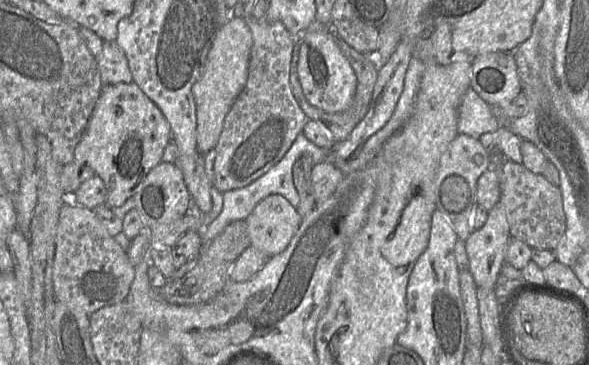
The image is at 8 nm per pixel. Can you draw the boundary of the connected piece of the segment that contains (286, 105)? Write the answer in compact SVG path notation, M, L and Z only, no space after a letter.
M252 16L245 17L244 20L252 35L247 82L225 116L222 132L214 148L216 156L211 186L221 193L245 187L266 173L283 158L308 121L291 91L289 82L294 37L281 21L270 21L266 17L255 19Z

